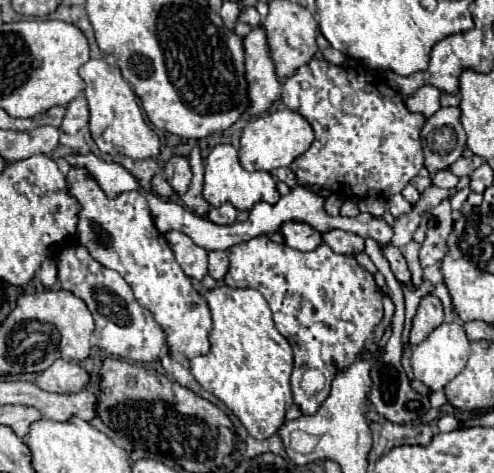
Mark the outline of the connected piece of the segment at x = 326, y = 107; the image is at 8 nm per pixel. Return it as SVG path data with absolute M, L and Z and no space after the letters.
M314 58L310 64L296 70L294 76L284 80L282 102L304 116L314 128L312 146L298 156L290 168L296 174L296 182L300 186L308 186L310 190L330 190L338 196L350 198L366 198L366 196L384 196L390 198L414 178L424 166L424 154L420 144L420 130L424 126L422 114L412 114L404 106L404 98L398 98L398 92L388 84L378 84L368 78L364 70L334 66L326 60Z

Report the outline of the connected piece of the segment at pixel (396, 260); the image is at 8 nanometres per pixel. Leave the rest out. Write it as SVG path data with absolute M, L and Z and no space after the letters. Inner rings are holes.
M386 246L386 248L382 248L382 252L384 252L384 256L388 258L388 262L390 262L390 266L392 266L392 272L394 272L396 280L398 280L400 284L412 288L410 270L408 270L408 266L406 266L406 260L404 260L402 252L400 252L396 246Z

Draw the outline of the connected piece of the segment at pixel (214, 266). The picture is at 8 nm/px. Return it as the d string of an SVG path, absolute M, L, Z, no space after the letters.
M214 250L210 252L210 262L208 262L208 274L214 280L222 280L228 270L228 256L224 250Z

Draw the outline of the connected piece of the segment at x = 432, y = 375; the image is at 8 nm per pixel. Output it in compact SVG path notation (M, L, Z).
M446 322L438 326L422 344L418 344L412 350L410 364L412 364L414 378L424 382L426 386L430 386L436 392L436 390L444 390L444 386L464 370L468 356L470 356L470 340L466 338L464 328L456 322Z

